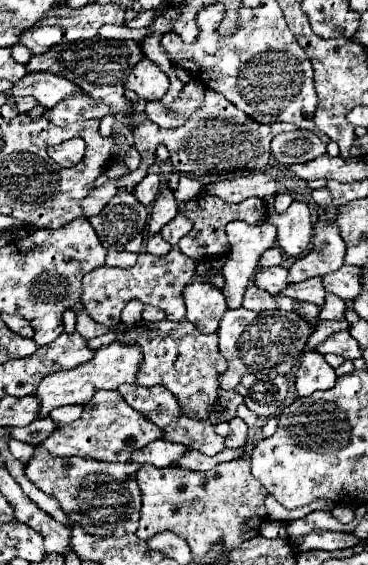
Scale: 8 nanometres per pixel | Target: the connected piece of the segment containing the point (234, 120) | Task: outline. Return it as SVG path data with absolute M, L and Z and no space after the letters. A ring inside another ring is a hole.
M206 88L200 110L196 110L184 126L174 130L164 130L158 124L144 120L134 128L134 146L144 160L144 168L140 168L140 172L130 172L122 176L116 186L118 190L134 188L146 176L146 166L154 162L154 152L158 144L164 144L170 150L170 162L174 164L176 172L186 172L188 176L194 178L206 174L226 174L234 170L262 170L270 160L270 142L280 132L288 132L292 128L294 128L292 124L264 126L260 122L254 122L234 104L224 100L224 96Z

